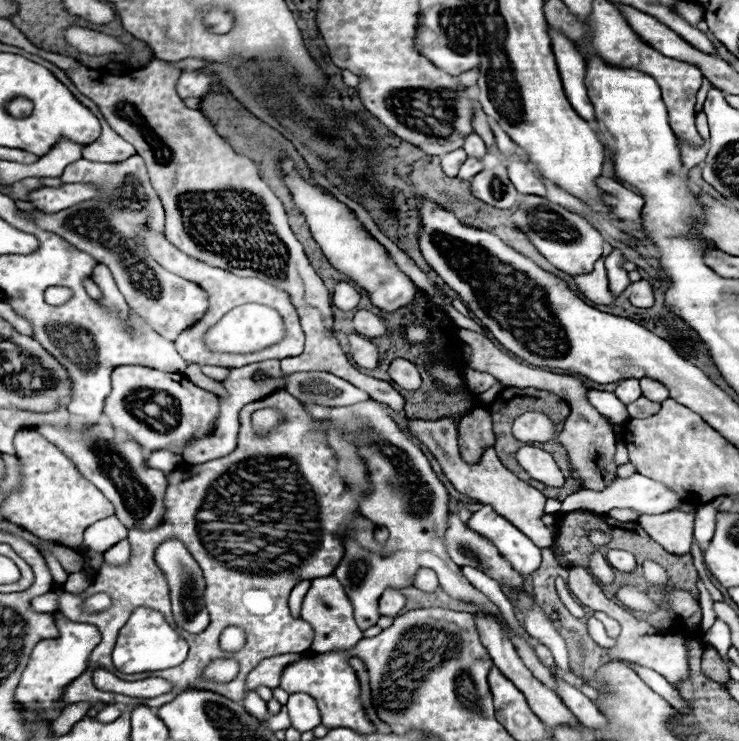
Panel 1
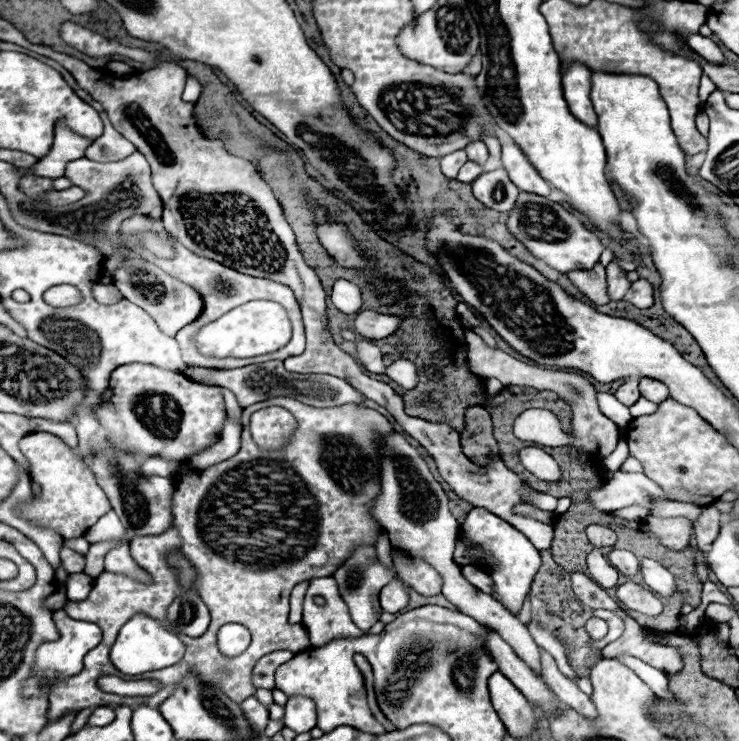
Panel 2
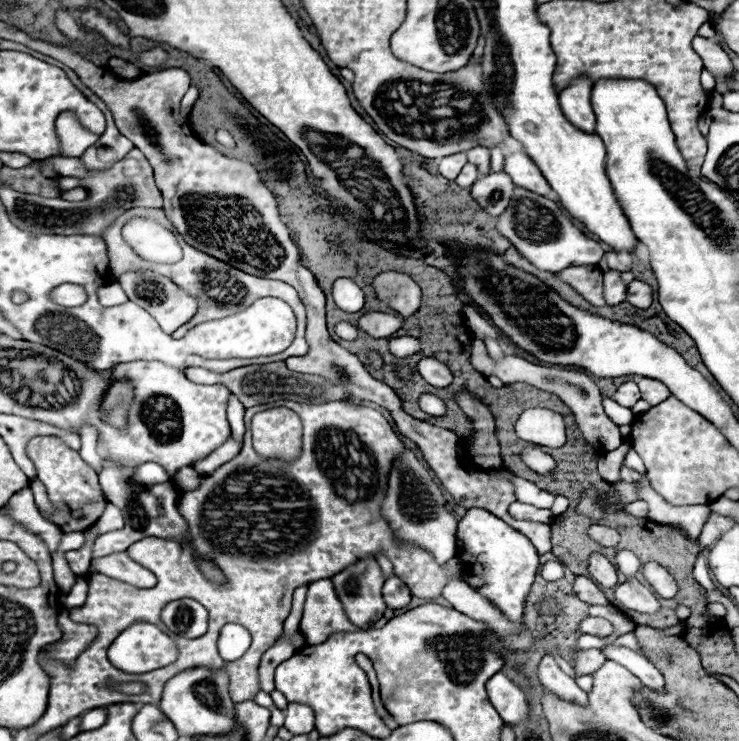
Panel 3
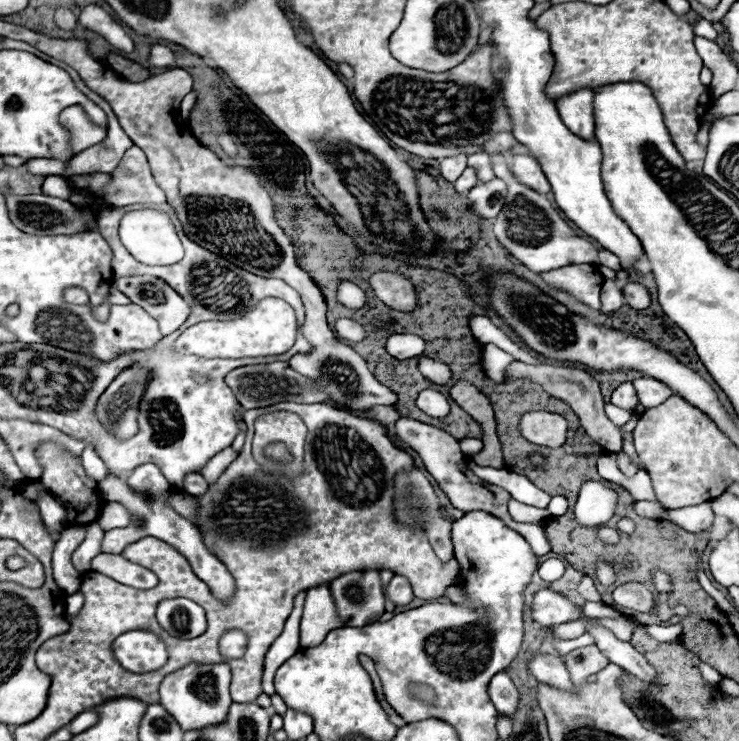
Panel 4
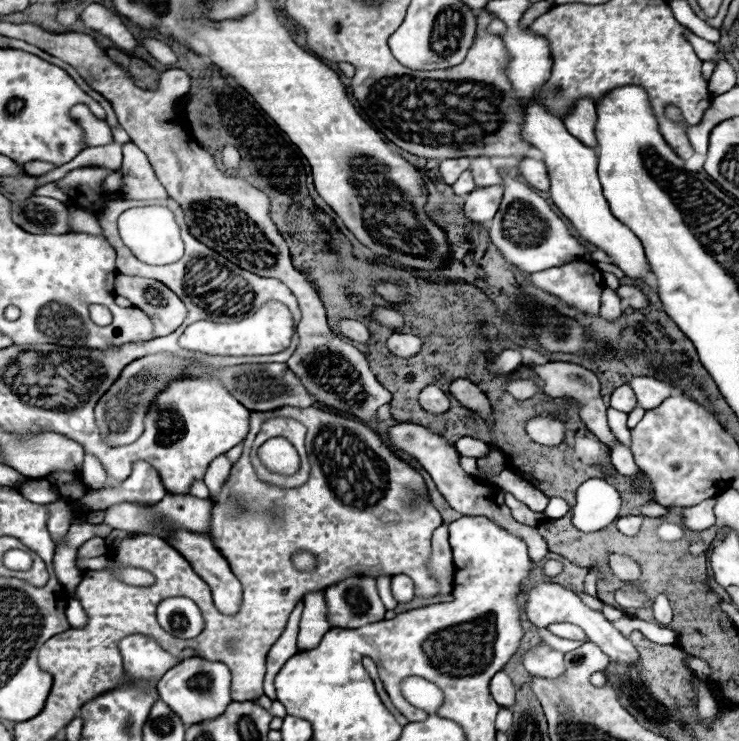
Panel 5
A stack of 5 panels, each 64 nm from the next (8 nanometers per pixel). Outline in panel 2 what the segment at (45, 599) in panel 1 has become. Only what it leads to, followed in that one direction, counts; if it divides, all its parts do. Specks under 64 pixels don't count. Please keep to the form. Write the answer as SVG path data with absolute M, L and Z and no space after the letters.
M60 588L60 592L54 592L44 600L44 608L54 612L54 610L60 610L64 606L64 602L66 602L66 592L64 592L64 588Z

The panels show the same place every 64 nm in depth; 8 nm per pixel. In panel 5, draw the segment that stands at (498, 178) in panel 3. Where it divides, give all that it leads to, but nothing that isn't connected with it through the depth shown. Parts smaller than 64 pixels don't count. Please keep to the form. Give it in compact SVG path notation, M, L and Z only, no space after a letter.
M484 186L476 188L466 196L464 212L470 220L476 220L480 224L488 222L494 218L494 214L500 208L502 200L502 186Z

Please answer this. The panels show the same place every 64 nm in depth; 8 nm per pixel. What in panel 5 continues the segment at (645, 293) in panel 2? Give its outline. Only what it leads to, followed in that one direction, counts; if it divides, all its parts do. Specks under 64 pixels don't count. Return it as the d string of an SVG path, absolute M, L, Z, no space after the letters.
M620 286L618 296L624 300L624 304L632 306L632 308L646 308L648 306L648 298L642 294L642 290L638 286Z

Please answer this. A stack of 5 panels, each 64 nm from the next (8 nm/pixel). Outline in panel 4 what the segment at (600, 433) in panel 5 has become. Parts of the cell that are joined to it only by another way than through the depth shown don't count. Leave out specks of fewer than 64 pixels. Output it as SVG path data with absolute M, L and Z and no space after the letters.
M515 360L504 372L504 380L510 382L520 379L531 379L536 384L540 384L550 396L556 396L556 398L564 400L576 412L576 416L580 420L580 426L586 430L586 434L596 444L600 444L606 452L618 452L618 450L622 450L620 430L604 414L604 398L600 394L600 386L598 386L598 382L588 372L578 370L578 368L566 368L566 366L552 366L552 364L532 365Z

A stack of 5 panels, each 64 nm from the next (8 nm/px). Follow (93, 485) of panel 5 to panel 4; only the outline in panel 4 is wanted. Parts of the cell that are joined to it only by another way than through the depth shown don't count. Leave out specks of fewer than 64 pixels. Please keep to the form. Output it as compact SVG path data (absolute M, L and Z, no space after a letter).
M90 444L84 448L84 452L82 452L80 460L82 460L82 464L84 464L84 468L86 468L88 476L94 476L94 480L96 480L96 482L100 482L100 480L102 480L102 476L106 476L108 468L106 468L106 464L100 460L100 456L96 454L96 450L94 450Z

